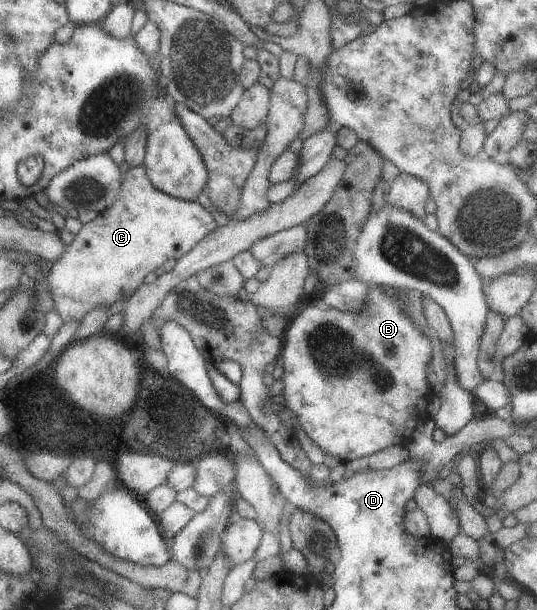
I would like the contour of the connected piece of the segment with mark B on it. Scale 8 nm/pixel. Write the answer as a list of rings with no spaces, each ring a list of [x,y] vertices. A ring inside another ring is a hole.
[[[370,285],[366,302],[359,307],[357,312],[341,311],[331,307],[329,309],[320,309],[317,305],[305,307],[299,315],[293,317],[290,321],[286,332],[282,338],[281,357],[283,357],[283,391],[276,399],[277,405],[282,409],[287,408],[293,411],[299,421],[301,429],[307,433],[307,437],[319,445],[325,453],[337,455],[341,461],[346,463],[365,456],[370,456],[377,451],[385,449],[390,445],[405,445],[412,436],[413,430],[417,424],[425,423],[431,419],[426,407],[431,401],[433,391],[427,381],[427,366],[431,359],[431,342],[429,335],[425,334],[417,324],[406,314],[402,302],[396,297],[391,296],[384,291],[382,287]]]

